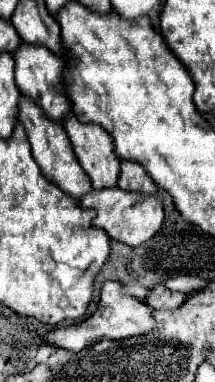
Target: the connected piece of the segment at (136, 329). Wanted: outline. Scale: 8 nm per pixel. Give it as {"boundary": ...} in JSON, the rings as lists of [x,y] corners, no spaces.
{"boundary":[[[105,281],[103,289],[101,289],[101,301],[99,301],[97,311],[89,319],[85,319],[83,323],[47,333],[45,341],[51,345],[69,349],[69,351],[81,351],[81,349],[85,349],[97,341],[103,341],[103,339],[121,341],[121,339],[129,339],[129,337],[147,335],[155,329],[155,319],[151,313],[153,311],[149,309],[147,303],[143,303],[141,299],[137,299],[133,295],[125,295],[123,285],[119,281]]]}

